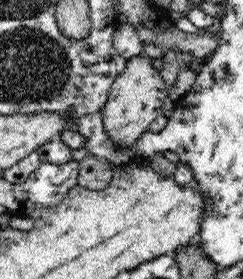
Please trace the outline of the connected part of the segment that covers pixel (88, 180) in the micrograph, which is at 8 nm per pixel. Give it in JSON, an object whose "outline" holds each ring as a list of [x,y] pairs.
{"outline":[[[87,153],[78,161],[77,184],[89,187],[91,190],[104,189],[110,185],[114,170],[112,163],[104,157]]]}

